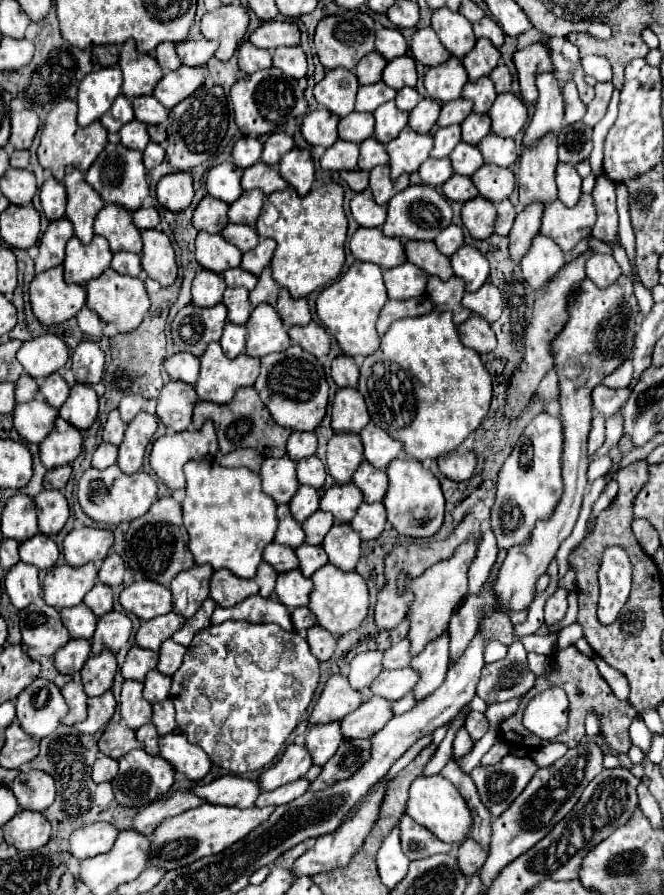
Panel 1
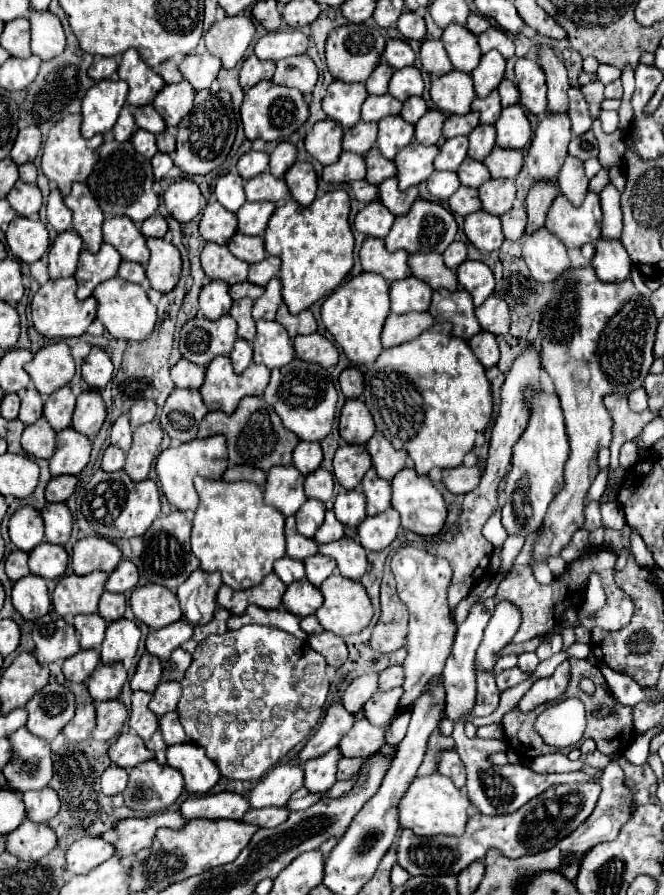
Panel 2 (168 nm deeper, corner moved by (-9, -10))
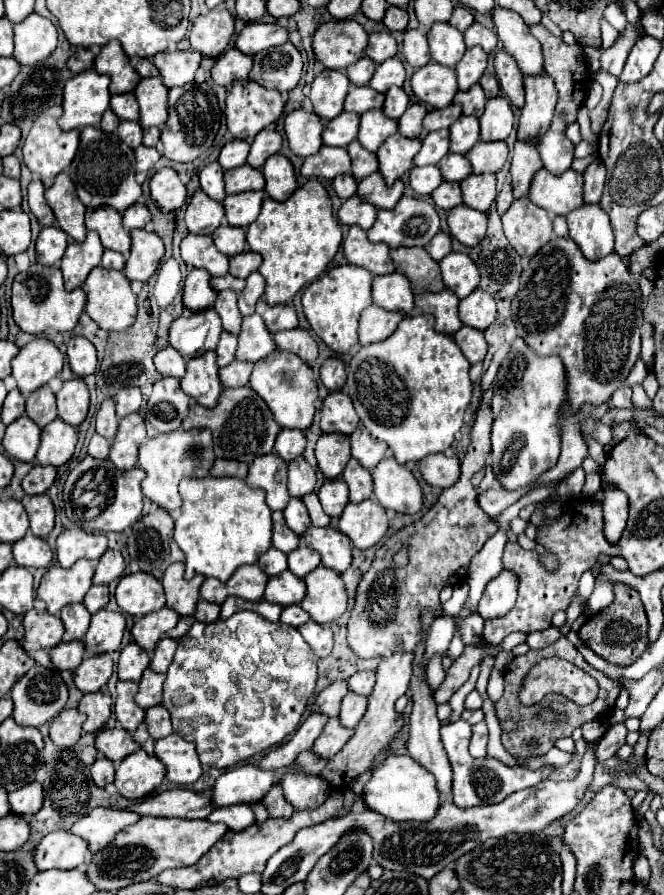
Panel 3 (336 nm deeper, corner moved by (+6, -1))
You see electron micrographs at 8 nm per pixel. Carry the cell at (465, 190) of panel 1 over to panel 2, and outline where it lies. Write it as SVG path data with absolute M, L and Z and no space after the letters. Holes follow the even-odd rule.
M459 187L451 199L449 199L449 207L453 213L457 215L469 215L473 211L479 211L481 209L481 201L479 201L479 195L477 195L477 189L471 189L471 187Z

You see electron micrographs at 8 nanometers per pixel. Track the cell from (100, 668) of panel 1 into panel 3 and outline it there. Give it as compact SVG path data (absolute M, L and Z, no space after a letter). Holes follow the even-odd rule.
M96 654L86 656L82 664L74 670L74 684L80 692L98 692L112 674L112 656Z

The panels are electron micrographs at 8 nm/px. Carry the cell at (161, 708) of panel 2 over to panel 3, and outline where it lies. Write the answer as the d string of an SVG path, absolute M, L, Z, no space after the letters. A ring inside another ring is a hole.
M144 670L144 676L140 680L140 690L136 694L136 704L140 708L150 708L162 702L162 684L166 680L166 674L158 674L154 670Z

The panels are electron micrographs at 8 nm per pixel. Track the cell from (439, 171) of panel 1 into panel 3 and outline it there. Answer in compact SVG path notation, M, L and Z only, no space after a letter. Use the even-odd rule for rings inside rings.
M414 166L410 170L410 186L414 188L414 192L418 192L420 196L428 196L432 194L442 182L442 174L438 166Z

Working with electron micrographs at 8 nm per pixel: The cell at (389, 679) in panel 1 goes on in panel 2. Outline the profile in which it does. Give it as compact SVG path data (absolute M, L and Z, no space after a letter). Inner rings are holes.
M401 687L385 691L385 693L375 693L365 705L363 705L363 717L371 723L371 725L379 725L385 727L391 717L397 713L397 703L399 703L399 695L403 693Z

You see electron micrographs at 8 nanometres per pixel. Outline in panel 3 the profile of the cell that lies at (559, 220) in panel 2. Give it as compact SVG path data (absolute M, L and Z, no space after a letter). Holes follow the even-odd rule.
M542 168L536 172L536 176L532 180L528 198L536 206L540 206L556 216L568 216L572 210L576 210L584 204L582 176L578 172L574 172L572 168L566 170L562 176L554 176Z

